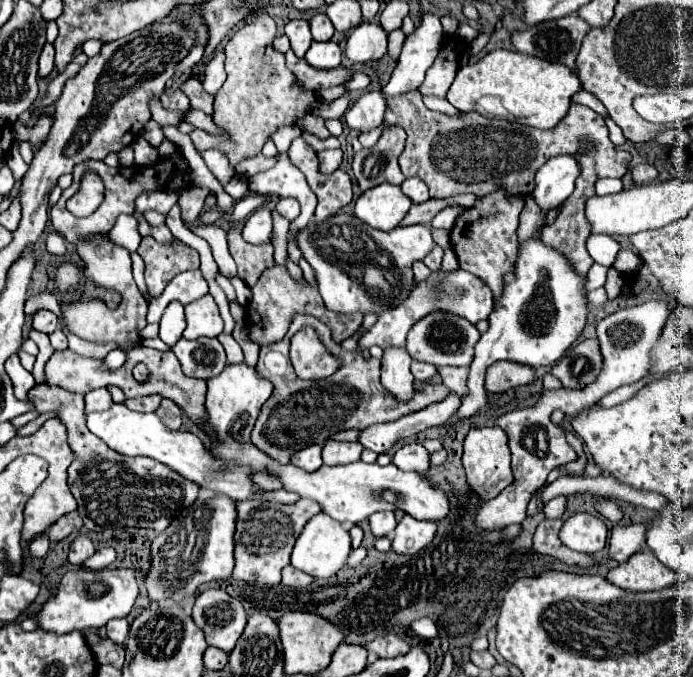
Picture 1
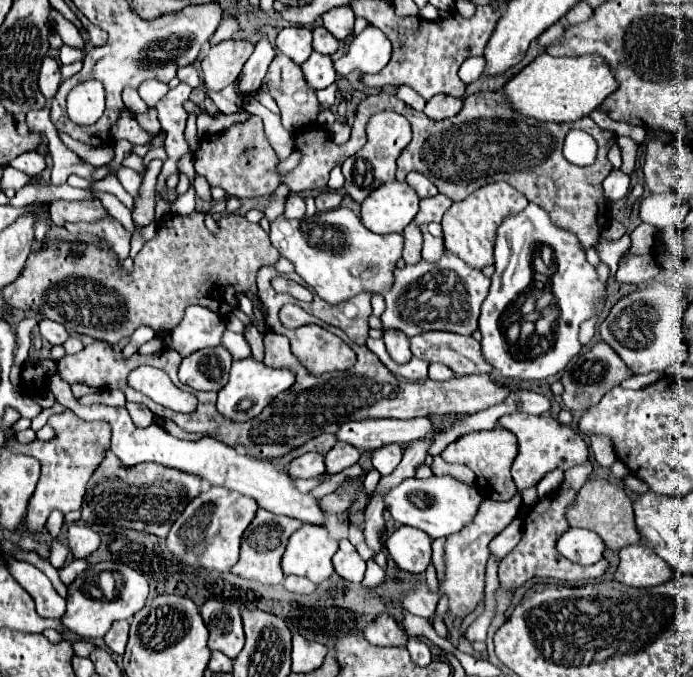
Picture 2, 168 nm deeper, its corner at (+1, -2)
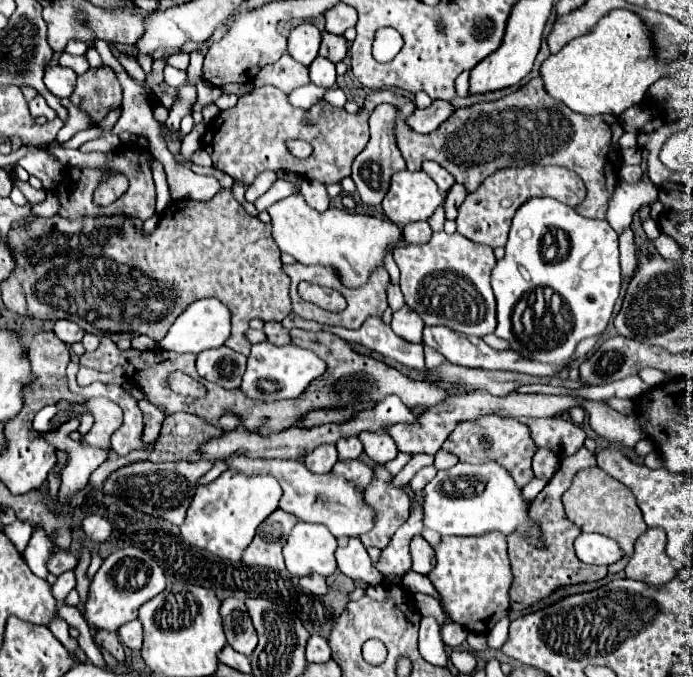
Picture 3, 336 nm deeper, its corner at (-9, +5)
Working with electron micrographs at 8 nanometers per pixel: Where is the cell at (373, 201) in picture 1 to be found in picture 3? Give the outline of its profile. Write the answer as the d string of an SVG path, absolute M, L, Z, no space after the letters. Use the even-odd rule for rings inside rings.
M401 170L393 174L387 196L383 198L385 216L395 224L409 224L427 220L443 202L443 194L435 186L433 178L423 170Z

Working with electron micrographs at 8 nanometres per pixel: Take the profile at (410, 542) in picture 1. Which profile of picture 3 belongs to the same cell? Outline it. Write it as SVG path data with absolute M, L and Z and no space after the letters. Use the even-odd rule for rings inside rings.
M415 536L411 540L411 558L413 558L413 570L419 574L429 574L435 566L435 552L429 542L425 542L421 536Z

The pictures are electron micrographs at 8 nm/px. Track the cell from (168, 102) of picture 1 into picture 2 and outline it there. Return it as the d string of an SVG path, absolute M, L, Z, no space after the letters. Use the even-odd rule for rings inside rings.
M179 83L175 89L169 89L167 95L157 103L157 113L159 113L159 123L167 136L164 142L165 151L169 159L163 163L163 169L157 179L157 191L165 195L165 177L177 173L177 159L183 153L189 153L189 145L184 138L185 121L187 113L183 109L183 101L189 99L191 87L185 83Z

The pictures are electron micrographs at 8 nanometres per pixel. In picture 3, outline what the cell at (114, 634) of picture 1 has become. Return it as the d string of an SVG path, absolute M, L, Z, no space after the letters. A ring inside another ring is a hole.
M139 620L127 622L127 624L121 626L117 632L119 632L121 642L123 642L127 648L131 648L131 650L141 650L141 644L143 644L143 628L141 628L141 622L139 622Z

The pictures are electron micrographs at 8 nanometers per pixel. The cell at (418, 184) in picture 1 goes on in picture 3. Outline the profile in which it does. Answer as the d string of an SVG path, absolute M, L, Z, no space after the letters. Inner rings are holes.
M423 162L423 170L435 180L435 184L439 186L439 190L443 194L447 194L447 190L455 184L455 178L443 166L439 166L437 162Z

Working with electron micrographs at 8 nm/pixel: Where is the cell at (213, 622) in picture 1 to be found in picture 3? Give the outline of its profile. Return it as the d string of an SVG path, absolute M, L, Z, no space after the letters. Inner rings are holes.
M225 600L221 604L221 616L227 644L245 656L251 656L257 646L257 632L251 624L247 606L241 600Z

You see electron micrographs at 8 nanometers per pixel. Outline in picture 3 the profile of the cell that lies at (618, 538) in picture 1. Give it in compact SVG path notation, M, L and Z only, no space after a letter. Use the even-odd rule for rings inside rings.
M581 446L575 454L567 456L561 460L559 472L549 480L549 484L537 494L537 498L531 504L531 518L541 526L543 538L545 538L545 548L531 548L525 540L519 540L517 536L509 536L509 560L511 560L511 570L515 576L515 584L511 586L511 610L515 612L525 612L531 608L535 602L551 596L555 590L571 584L581 584L581 582L597 582L607 576L607 568L603 566L589 566L577 560L573 552L573 542L581 533L581 530L569 522L563 510L561 496L563 492L571 486L571 480L577 470L595 466L595 452L587 450Z

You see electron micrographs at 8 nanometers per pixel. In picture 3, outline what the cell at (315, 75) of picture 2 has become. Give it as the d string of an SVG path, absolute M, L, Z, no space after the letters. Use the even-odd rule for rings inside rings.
M317 56L313 60L313 64L309 66L309 78L315 86L323 86L329 88L335 84L335 64L331 64L331 60Z

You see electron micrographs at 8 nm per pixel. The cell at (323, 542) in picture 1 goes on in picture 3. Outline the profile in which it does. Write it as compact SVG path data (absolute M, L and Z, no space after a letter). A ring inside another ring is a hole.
M297 522L283 546L287 570L299 578L309 574L331 576L337 570L335 548L337 540L325 526Z

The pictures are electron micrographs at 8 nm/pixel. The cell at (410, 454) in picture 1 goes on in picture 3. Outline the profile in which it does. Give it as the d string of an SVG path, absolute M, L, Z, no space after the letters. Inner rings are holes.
M361 432L357 438L361 440L367 456L377 464L385 464L397 456L397 446L385 432Z

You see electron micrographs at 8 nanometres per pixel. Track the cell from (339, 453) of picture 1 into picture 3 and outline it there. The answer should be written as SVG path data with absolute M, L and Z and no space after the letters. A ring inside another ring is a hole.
M357 436L341 438L337 442L337 450L339 450L339 460L355 460L363 452L363 444L359 444Z

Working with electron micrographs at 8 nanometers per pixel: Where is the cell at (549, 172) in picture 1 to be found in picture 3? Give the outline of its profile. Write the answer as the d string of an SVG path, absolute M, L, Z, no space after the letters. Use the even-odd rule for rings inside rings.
M531 198L513 218L505 256L497 260L495 268L491 270L491 286L497 298L495 334L507 340L511 350L519 352L521 356L549 364L563 364L573 356L583 338L601 334L613 314L621 288L617 232L607 220L587 220L579 216L575 208L553 198Z

